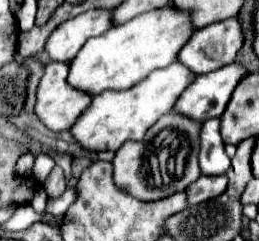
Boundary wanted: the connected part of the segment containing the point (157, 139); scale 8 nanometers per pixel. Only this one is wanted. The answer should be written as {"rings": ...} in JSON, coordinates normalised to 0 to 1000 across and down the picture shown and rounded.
{"rings":[[[649,469],[571,535],[556,585],[494,585],[486,602],[471,602],[432,668],[448,776],[502,817],[525,817],[533,834],[618,834],[633,817],[656,817],[664,801],[710,793],[772,734],[772,519],[772,502],[734,502],[703,477]]]}

